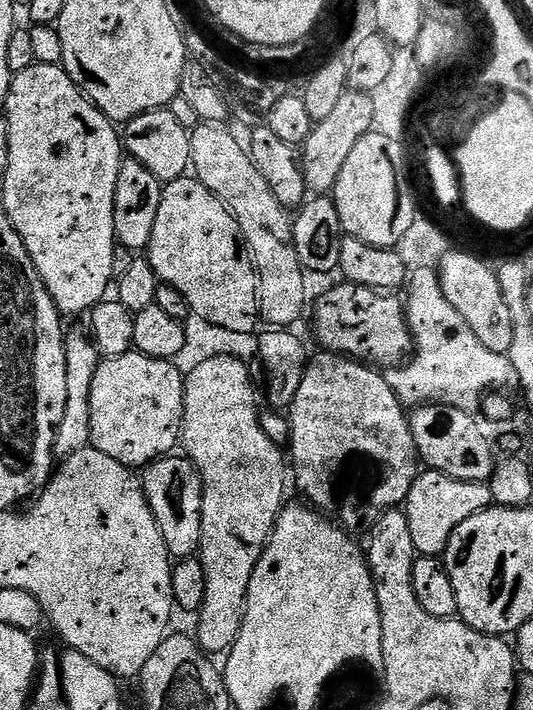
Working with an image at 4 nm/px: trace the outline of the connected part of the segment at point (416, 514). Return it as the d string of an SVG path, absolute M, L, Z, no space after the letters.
M424 470L417 476L414 486L410 486L410 494L402 510L410 522L410 535L414 537L417 553L440 558L450 542L450 534L454 534L466 518L474 518L474 514L491 507L492 495L487 483L462 482L441 472Z

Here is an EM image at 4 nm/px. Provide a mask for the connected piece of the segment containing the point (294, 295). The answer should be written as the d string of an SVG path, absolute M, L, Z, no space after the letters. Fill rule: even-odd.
M202 122L191 129L191 171L232 212L242 239L256 265L260 315L276 326L292 326L304 312L304 276L292 233L293 217L279 204L266 179L258 172L249 156L249 149L236 141L232 132L216 122Z

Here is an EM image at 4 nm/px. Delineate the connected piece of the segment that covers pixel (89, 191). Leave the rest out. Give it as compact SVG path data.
M31 64L26 70L15 73L10 86L10 98L6 113L8 126L8 141L10 142L10 166L2 178L4 192L2 198L6 202L6 214L14 226L14 230L22 238L50 298L56 304L56 309L65 317L80 316L91 313L92 309L109 295L114 279L111 274L114 252L118 247L116 231L114 230L114 190L118 186L118 170L122 163L122 136L117 125L109 120L87 96L81 92L77 84L68 77L67 72L59 64Z

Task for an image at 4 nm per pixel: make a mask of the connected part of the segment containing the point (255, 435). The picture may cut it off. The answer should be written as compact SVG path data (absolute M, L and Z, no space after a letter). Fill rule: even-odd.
M219 356L210 358L210 362L202 362L202 366L194 366L184 378L182 452L199 470L204 487L198 559L206 570L206 598L198 613L200 621L196 624L194 639L208 654L227 653L242 630L250 578L272 536L280 510L285 507L284 483L290 480L285 453L284 456L280 453L279 446L260 425L260 412L256 409L256 388L252 385L248 368L245 361L237 360L234 356Z

